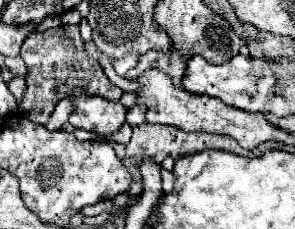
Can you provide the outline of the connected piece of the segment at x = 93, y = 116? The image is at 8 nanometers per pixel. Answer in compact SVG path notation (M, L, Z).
M74 87L68 93L74 111L70 123L76 129L86 129L102 137L116 133L126 121L126 107L120 101L108 101L104 97L92 97L86 91Z

